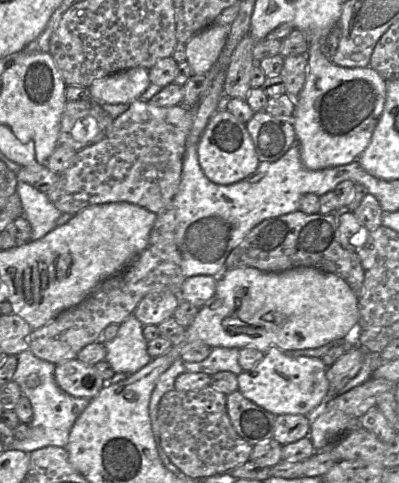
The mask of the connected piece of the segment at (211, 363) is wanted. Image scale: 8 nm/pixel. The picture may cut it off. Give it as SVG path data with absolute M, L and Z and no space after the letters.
M213 347L209 356L201 362L184 362L185 372L214 375L222 371L230 371L236 375L243 372L238 363L237 348Z

